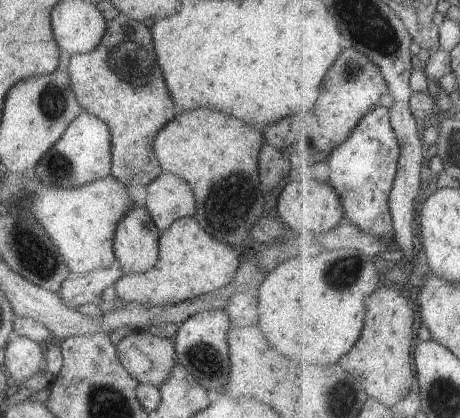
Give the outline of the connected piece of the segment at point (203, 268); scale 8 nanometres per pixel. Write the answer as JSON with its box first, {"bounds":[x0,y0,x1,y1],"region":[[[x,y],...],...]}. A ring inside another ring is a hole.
{"bounds":[113,217,241,308],"region":[[[194,217],[176,219],[159,233],[158,260],[154,268],[148,272],[122,275],[113,284],[116,303],[140,303],[163,308],[218,290],[232,280],[241,261],[234,248],[204,232]]]}

